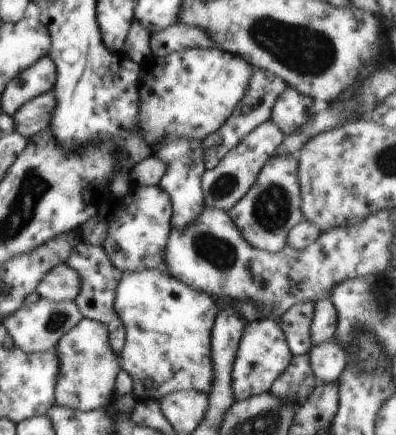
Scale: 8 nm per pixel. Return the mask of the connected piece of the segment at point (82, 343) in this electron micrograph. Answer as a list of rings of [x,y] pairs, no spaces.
[[[82,318],[60,338],[54,349],[59,357],[59,374],[55,387],[55,403],[58,406],[87,412],[106,408],[114,402],[118,396],[114,383],[121,369],[121,361],[110,345],[106,324],[92,318]]]

